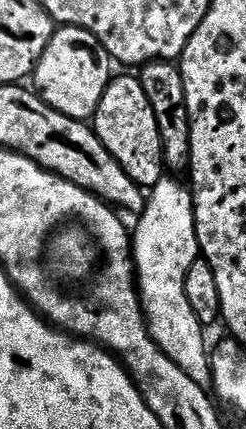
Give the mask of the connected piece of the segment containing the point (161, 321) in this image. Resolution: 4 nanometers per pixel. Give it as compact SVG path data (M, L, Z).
M164 176L156 186L150 187L145 198L145 205L138 215L139 223L133 226L133 257L135 259L135 277L139 287L139 303L143 305L143 314L147 318L147 330L151 338L181 368L193 384L210 387L211 362L207 359L207 342L203 339L205 327L197 320L193 308L189 304L189 296L185 296L185 276L189 276L189 268L201 256L197 228L195 227L195 200L186 185L178 182L178 177Z

